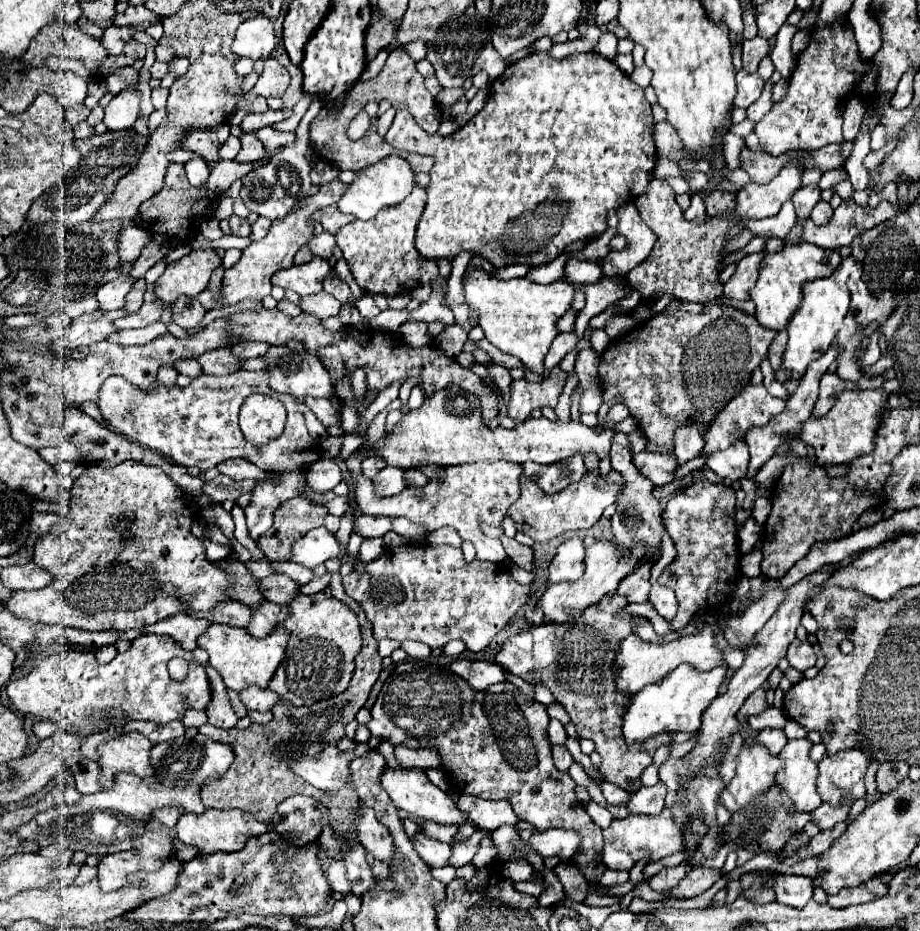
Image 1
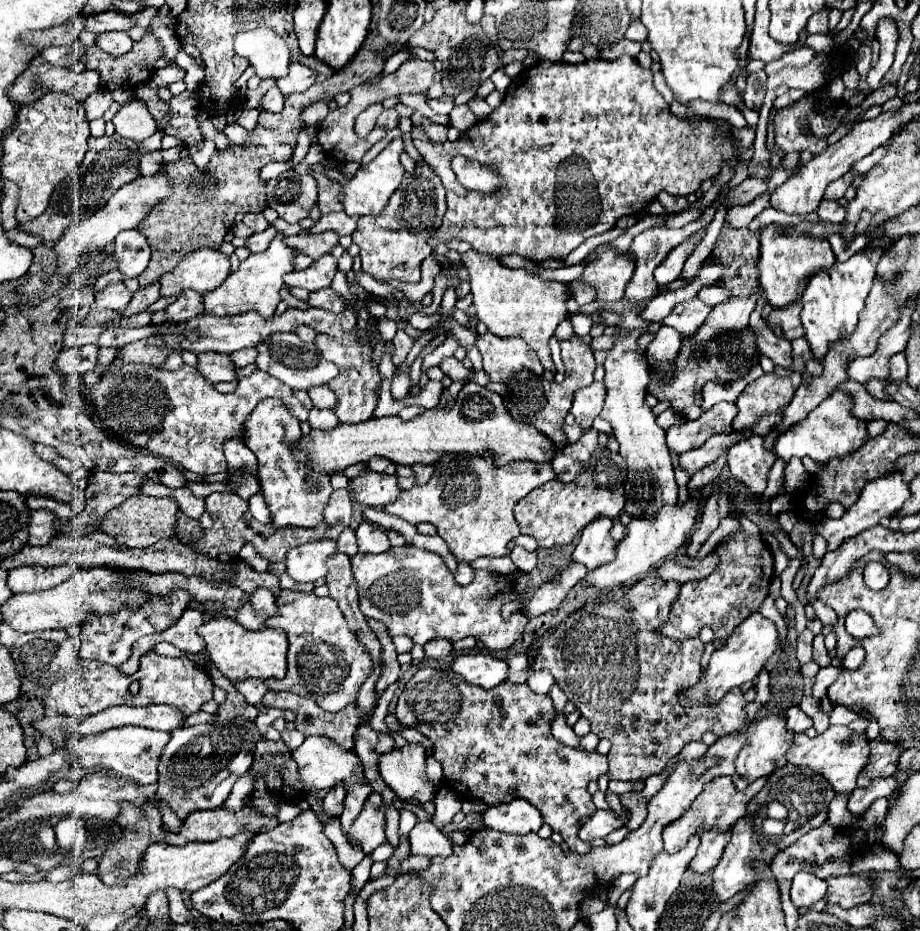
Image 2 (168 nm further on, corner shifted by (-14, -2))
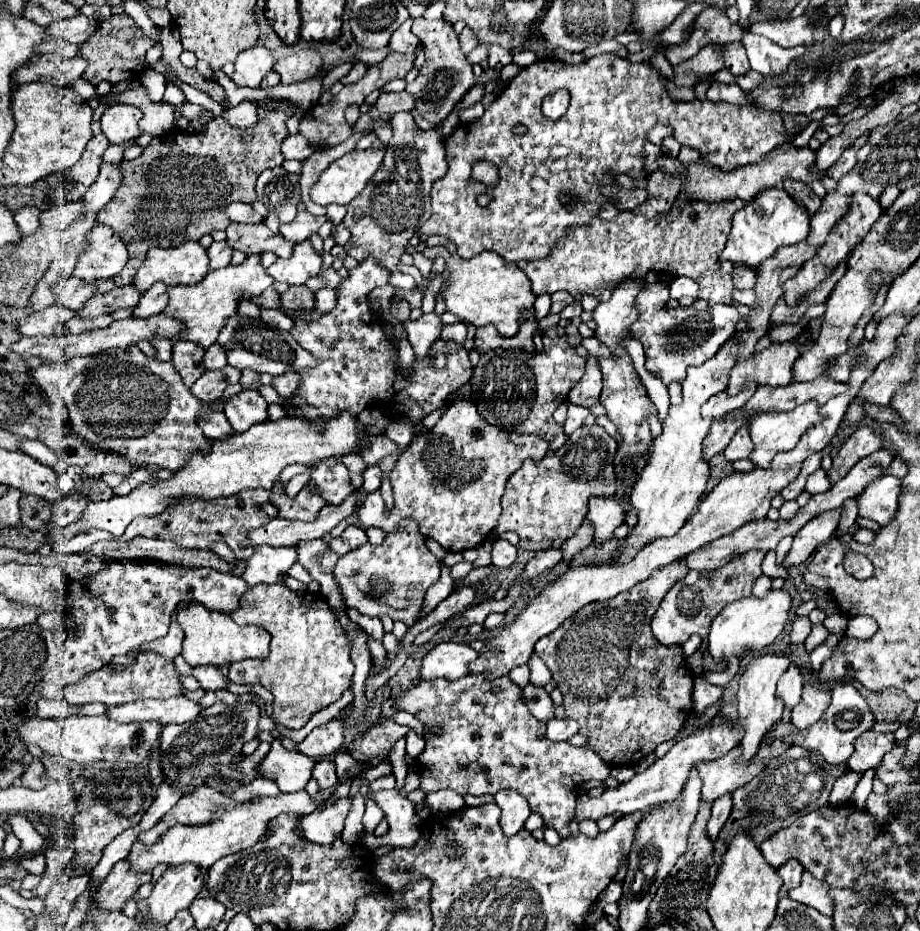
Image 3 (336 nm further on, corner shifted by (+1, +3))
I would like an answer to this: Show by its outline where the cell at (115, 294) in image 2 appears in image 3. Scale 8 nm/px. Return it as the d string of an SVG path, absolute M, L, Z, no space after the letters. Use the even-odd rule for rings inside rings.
M69 276L53 286L53 294L61 306L69 310L79 310L85 300L89 300L89 296L95 296L97 292L93 288L93 282L83 282L75 276Z

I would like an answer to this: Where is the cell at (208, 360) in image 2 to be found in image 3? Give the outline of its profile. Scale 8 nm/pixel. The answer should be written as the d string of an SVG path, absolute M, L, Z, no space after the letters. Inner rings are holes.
M179 340L179 342L173 344L173 358L171 358L171 362L177 368L177 372L181 374L183 384L189 386L189 388L205 372L205 368L201 368L201 364L203 364L203 352L205 350L199 348L197 344L193 344L193 342Z

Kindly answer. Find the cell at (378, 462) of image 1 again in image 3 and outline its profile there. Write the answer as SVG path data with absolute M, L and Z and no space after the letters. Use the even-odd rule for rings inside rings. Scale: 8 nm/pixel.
M345 454L341 458L341 462L347 466L349 470L349 478L351 478L351 486L361 486L363 484L363 470L367 468L363 458L359 454Z

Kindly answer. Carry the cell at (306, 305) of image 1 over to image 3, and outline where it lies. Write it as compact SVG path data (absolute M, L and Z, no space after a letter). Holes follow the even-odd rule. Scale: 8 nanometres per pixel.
M289 286L287 292L281 294L281 310L313 310L315 294L307 286Z

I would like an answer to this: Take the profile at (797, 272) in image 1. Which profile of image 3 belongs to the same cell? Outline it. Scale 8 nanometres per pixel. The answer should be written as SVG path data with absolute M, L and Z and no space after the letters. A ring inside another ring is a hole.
M765 188L761 190L745 208L733 214L731 232L725 250L721 252L723 260L745 262L747 266L757 266L761 260L773 256L781 246L797 244L805 240L809 234L809 212L805 206L797 204L797 200L781 188Z

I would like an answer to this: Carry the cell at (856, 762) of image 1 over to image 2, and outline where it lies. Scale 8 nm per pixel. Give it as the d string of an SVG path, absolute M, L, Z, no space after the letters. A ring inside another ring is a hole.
M872 739L870 743L870 761L864 767L864 773L868 775L868 779L876 779L876 777L890 777L896 773L896 763L900 757L900 749L888 741Z

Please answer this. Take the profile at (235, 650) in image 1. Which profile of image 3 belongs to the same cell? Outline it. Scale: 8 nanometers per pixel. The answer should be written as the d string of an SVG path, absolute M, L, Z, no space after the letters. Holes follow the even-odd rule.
M189 602L185 608L177 610L177 624L181 626L185 640L183 640L183 652L187 664L191 666L221 666L221 664L233 664L247 658L265 658L269 654L269 642L271 636L261 626L239 626L233 624L231 616L223 612L213 612L205 608L203 604Z

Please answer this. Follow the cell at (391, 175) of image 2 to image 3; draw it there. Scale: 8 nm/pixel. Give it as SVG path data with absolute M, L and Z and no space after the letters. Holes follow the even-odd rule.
M351 150L343 154L339 160L331 162L327 170L319 176L319 180L311 186L311 200L315 204L343 204L347 206L365 184L373 178L377 168L381 166L383 150Z

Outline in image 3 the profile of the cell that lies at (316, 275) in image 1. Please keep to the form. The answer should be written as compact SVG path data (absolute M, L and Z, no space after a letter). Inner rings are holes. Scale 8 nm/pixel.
M309 240L297 242L291 258L287 260L277 258L275 264L267 268L269 276L273 276L277 282L287 284L305 284L311 276L317 276L319 270L321 270L321 256L313 250Z

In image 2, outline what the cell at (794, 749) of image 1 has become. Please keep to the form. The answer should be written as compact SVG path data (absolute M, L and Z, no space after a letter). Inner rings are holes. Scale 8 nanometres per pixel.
M858 719L848 727L830 725L822 735L816 735L814 739L810 739L804 733L795 734L792 739L792 751L790 755L786 755L786 759L796 767L808 767L820 777L824 777L832 785L836 795L852 793L860 769L868 763L868 739L864 735L866 725L868 725L866 719Z

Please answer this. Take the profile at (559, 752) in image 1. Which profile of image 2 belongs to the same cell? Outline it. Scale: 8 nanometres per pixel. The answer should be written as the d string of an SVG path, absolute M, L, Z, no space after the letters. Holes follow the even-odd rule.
M558 713L556 721L552 723L552 735L558 743L572 747L572 749L580 749L580 737L572 731L572 727L566 725L566 717L562 713Z

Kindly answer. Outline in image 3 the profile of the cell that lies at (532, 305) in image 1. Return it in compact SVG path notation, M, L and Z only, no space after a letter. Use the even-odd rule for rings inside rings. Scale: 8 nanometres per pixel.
M443 246L425 248L425 258L435 260L437 256L445 258L445 268L449 272L449 278L445 286L439 290L445 310L451 314L457 314L465 322L473 326L487 326L493 324L503 336L514 336L519 331L521 323L521 310L533 308L535 294L531 290L529 278L523 270L519 270L513 264L505 264L497 252L481 252L473 256L471 260L459 258L457 254L449 254Z

